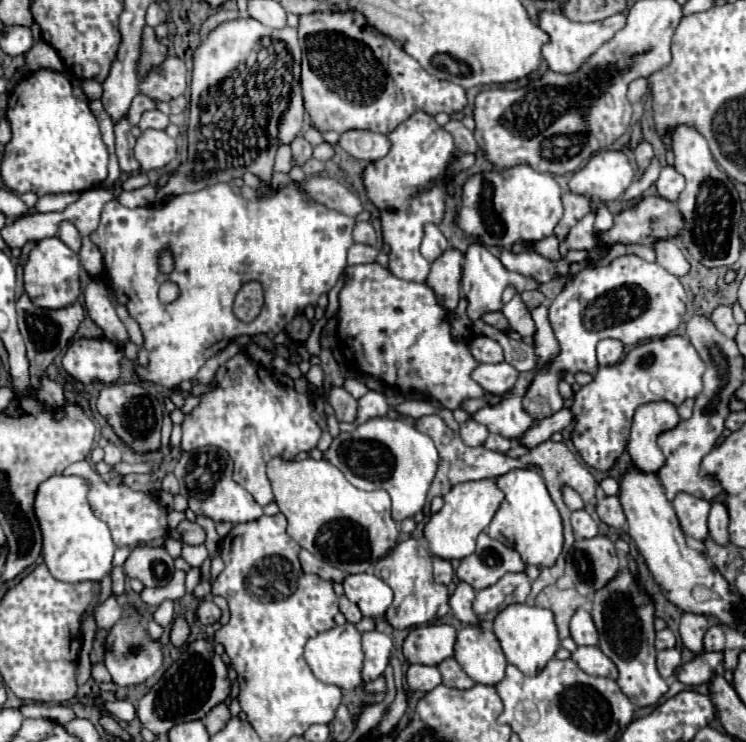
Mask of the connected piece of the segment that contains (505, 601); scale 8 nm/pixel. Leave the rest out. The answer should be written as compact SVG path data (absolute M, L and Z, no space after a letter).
M525 572L507 574L499 584L493 584L491 588L483 588L477 592L473 600L473 610L477 612L479 620L491 622L505 606L525 602L525 598L531 592L531 580Z

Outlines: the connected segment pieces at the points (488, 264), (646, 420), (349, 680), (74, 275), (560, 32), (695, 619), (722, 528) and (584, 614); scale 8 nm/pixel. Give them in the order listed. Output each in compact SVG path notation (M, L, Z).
M471 242L465 256L463 256L463 276L461 276L461 294L467 296L469 300L469 308L467 308L467 316L471 320L479 320L479 316L483 316L485 312L493 312L493 310L501 310L501 294L507 286L515 286L524 290L535 290L539 283L533 278L521 276L519 272L511 272L507 270L501 260L497 256L493 256L489 252L489 248L485 244L479 242Z
M667 400L643 404L635 410L627 450L639 470L659 472L659 468L665 464L665 456L657 446L657 436L665 430L675 428L679 420L681 418L675 406Z
M351 624L329 628L319 636L313 636L305 644L305 660L311 672L327 684L335 684L339 688L357 688L361 684L361 666L363 666L363 652L361 652L361 632Z
M57 236L41 240L29 254L25 272L25 292L31 296L33 304L41 308L69 308L81 296L81 262L79 256L67 248Z
M539 10L537 16L539 16L537 26L543 32L547 32L547 36L549 36L549 42L543 44L543 58L545 58L545 62L549 64L551 70L561 72L561 74L575 72L601 44L605 44L627 22L625 14L615 14L615 16L609 16L601 22L589 22L589 24L571 22L557 10Z
M683 612L681 624L679 624L679 634L681 634L683 644L691 652L695 652L695 654L703 652L703 634L707 632L707 628L709 628L709 624L707 624L705 616L699 616L693 612Z
M717 502L711 506L709 512L709 536L721 544L727 546L729 544L729 532L727 532L727 524L729 524L729 514L723 502Z
M579 608L575 612L575 616L571 618L571 624L569 624L569 630L571 630L571 638L577 644L585 644L585 646L595 646L597 644L595 624L591 620L591 614L585 608Z

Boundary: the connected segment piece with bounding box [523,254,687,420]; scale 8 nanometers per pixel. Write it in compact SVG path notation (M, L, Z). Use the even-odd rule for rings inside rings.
M633 254L619 256L609 266L581 270L549 306L549 320L559 342L559 352L553 358L553 370L539 370L531 380L523 396L523 410L533 420L559 412L565 402L559 394L559 382L565 374L597 372L595 346L599 340L617 338L625 346L635 346L651 338L663 338L681 324L685 300L687 294L677 276L669 274L657 262L645 262Z

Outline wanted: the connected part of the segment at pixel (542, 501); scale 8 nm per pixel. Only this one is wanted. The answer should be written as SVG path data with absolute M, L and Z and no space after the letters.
M513 468L511 472L499 476L497 484L505 498L487 526L487 534L503 544L511 544L525 564L553 566L563 548L563 525L543 476L533 468Z

